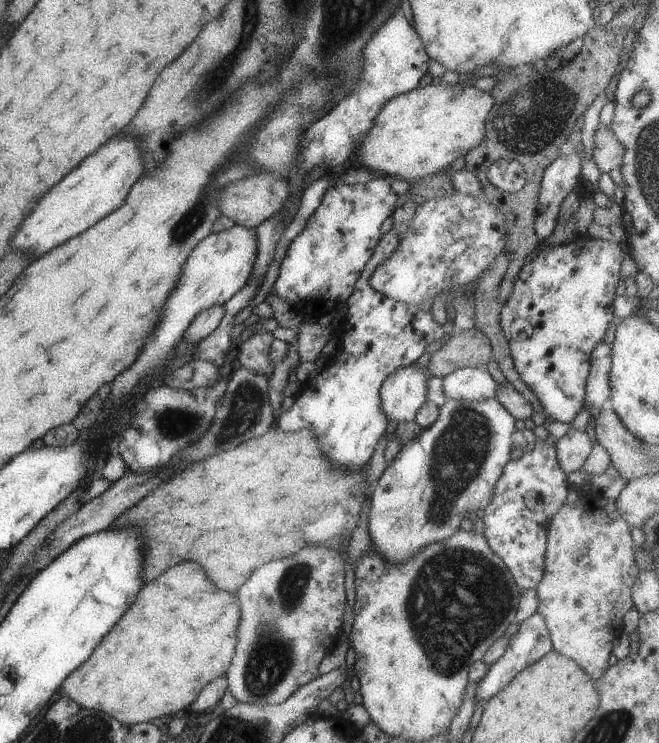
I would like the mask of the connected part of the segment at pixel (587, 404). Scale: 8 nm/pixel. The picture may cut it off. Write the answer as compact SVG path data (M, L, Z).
M604 341L595 346L591 354L591 367L585 384L584 408L591 414L591 420L596 418L604 403L610 398L610 371L612 362L612 347Z

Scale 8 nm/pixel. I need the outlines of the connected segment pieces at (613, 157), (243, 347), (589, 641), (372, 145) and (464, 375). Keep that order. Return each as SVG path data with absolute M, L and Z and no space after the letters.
M599 125L594 135L593 159L600 172L609 173L620 169L623 163L625 148L616 138L611 127Z
M256 330L247 341L239 344L238 362L249 371L270 377L274 370L270 358L272 332Z
M581 492L575 505L566 504L553 516L548 528L544 574L537 586L537 611L546 621L553 648L575 660L595 681L608 670L612 640L622 633L622 618L635 606L632 587L639 573L630 535L630 521L617 511L615 500Z
M462 82L455 85L430 83L424 88L416 87L410 92L391 98L382 110L379 110L374 126L367 132L356 154L361 160L362 167L370 168L376 174L391 180L413 182L440 171L450 171L450 166L456 158L465 156L484 140L487 118L494 103L495 98L489 92Z
M486 365L466 367L446 375L443 379L446 400L483 401L496 398L499 385Z

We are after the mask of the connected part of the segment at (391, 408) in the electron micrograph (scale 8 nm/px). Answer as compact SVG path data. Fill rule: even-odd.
M415 362L407 367L397 368L387 376L380 387L381 409L389 420L397 423L415 420L418 410L428 392L427 367L418 367Z

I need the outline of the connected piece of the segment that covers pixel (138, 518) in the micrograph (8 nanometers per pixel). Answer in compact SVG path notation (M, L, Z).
M272 426L266 434L251 438L239 444L236 448L218 453L214 456L209 456L206 460L194 463L183 471L178 471L156 490L144 496L133 507L130 507L120 514L120 516L117 516L110 527L136 525L141 528L145 536L145 545L148 548L148 564L144 564L144 582L156 580L156 576L160 576L166 568L170 568L170 562L172 562L172 564L178 564L178 562L182 562L182 560L194 560L194 562L202 564L202 568L205 570L208 578L219 589L235 593L249 579L249 576L263 564L292 556L294 553L302 550L302 548L312 545L312 542L308 542L308 538L306 538L306 526L308 526L308 522L316 522L318 518L324 516L324 512L328 514L330 510L336 510L336 506L340 506L340 504L342 504L340 508L344 508L344 512L346 512L346 508L348 508L348 512L350 512L350 506L348 506L348 504L352 504L352 500L354 500L354 518L348 518L348 522L346 522L338 532L332 534L332 536L340 536L340 542L328 542L328 544L323 545L329 549L337 549L341 543L350 540L351 534L356 528L364 501L370 498L373 488L373 485L366 481L367 465L368 463L364 468L356 469L355 471L345 471L342 467L333 467L333 464L321 451L321 446L318 444L312 429L298 429L294 432L286 432L276 426Z

